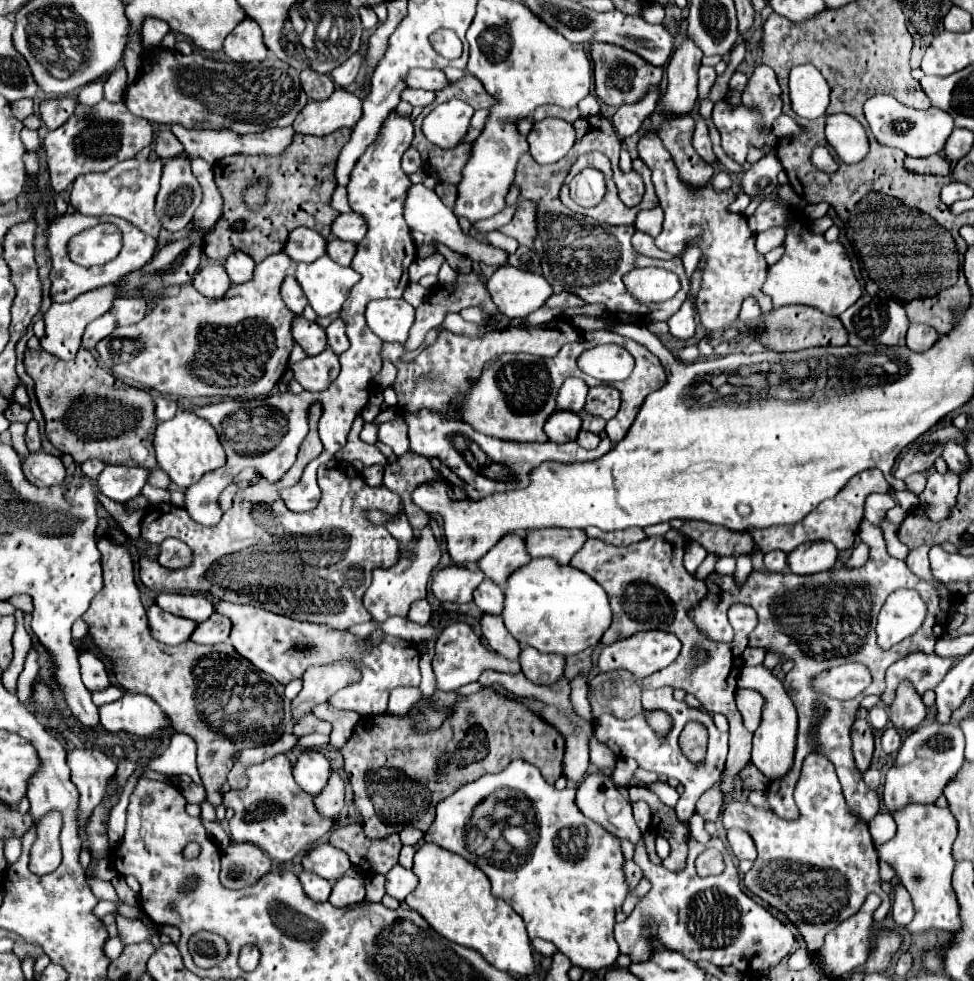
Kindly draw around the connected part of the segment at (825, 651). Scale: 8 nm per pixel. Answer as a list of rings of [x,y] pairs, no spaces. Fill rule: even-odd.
[[[863,521],[859,525],[859,537],[863,543],[869,545],[869,559],[861,569],[853,569],[853,571],[831,569],[815,575],[795,575],[791,571],[787,573],[753,571],[745,581],[745,585],[739,589],[733,585],[733,575],[719,577],[711,573],[707,577],[709,595],[725,595],[729,605],[747,603],[757,611],[759,623],[749,635],[749,645],[769,647],[771,651],[779,651],[781,655],[795,661],[793,671],[787,673],[783,679],[783,685],[791,695],[799,713],[795,761],[793,761],[793,769],[781,781],[771,781],[767,787],[767,803],[771,811],[775,811],[783,819],[795,819],[799,815],[799,809],[795,807],[795,801],[793,801],[793,789],[795,789],[795,781],[799,779],[804,757],[807,757],[811,751],[821,753],[835,765],[835,773],[841,781],[847,805],[865,823],[869,823],[875,817],[875,813],[881,807],[881,799],[877,791],[869,789],[863,783],[863,773],[855,767],[853,753],[851,753],[849,731],[855,721],[855,713],[863,697],[881,695],[885,691],[885,669],[889,665],[893,665],[895,661],[899,661],[899,657],[905,657],[907,653],[913,653],[913,651],[931,653],[935,647],[935,641],[939,639],[939,635],[945,633],[943,627],[947,627],[947,621],[949,621],[949,615],[941,613],[939,609],[937,591],[929,583],[909,573],[909,567],[905,565],[905,561],[899,561],[885,551],[885,539],[879,527]],[[899,587],[915,589],[923,595],[923,601],[931,601],[931,603],[927,603],[927,615],[921,629],[911,639],[897,643],[895,649],[885,651],[877,645],[877,635],[875,635],[877,613],[885,603],[885,599]],[[849,661],[865,663],[873,673],[871,687],[867,687],[861,695],[849,701],[839,701],[827,695],[819,695],[813,689],[811,681],[817,673]]]

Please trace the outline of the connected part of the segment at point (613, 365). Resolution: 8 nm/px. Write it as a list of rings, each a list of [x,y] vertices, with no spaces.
[[[615,344],[593,347],[579,357],[579,369],[603,383],[623,381],[633,371],[633,363],[631,353]]]

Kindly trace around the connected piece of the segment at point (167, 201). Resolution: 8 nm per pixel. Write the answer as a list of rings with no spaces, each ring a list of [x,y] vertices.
[[[185,153],[167,159],[161,177],[161,191],[157,195],[157,217],[167,231],[183,229],[201,203],[201,185],[191,173]]]

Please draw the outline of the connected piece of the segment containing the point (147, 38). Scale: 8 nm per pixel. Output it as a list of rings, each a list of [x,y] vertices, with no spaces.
[[[155,17],[145,19],[143,31],[141,31],[141,35],[143,35],[143,47],[157,47],[167,31],[169,31],[169,25],[165,21],[155,19]]]

